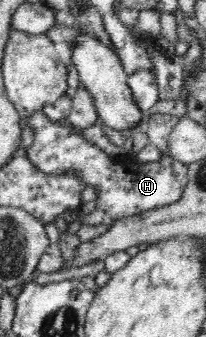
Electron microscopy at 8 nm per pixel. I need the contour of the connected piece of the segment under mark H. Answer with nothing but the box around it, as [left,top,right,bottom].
[25,110,188,221]

